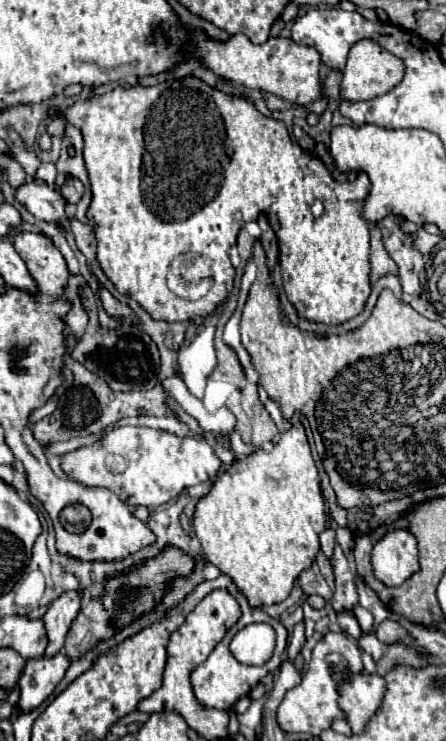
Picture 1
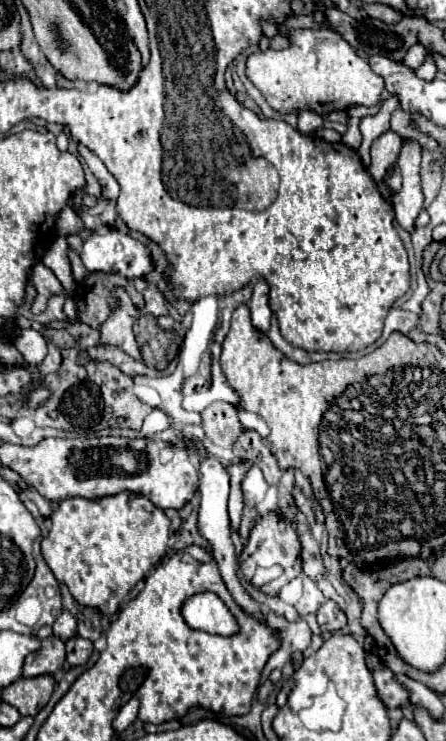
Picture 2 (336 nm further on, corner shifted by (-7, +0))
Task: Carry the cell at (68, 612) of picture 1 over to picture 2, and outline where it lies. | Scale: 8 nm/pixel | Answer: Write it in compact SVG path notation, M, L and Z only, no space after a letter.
M45 638L41 642L41 648L25 658L23 664L23 678L43 676L43 674L55 674L65 664L65 644L57 638Z

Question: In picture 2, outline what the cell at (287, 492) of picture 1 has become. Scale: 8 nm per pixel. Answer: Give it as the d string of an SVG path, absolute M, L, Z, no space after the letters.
M267 514L267 516L259 518L255 528L251 530L249 542L243 548L243 554L239 556L239 568L241 568L243 576L247 580L251 580L259 564L279 564L283 568L283 574L275 582L261 588L261 592L265 592L269 596L277 596L279 590L287 582L291 582L293 578L297 578L301 574L301 556L299 554L301 554L301 544L299 544L299 538L297 538L297 532L295 532L293 524L289 520L285 520L285 518L279 518L277 514Z

